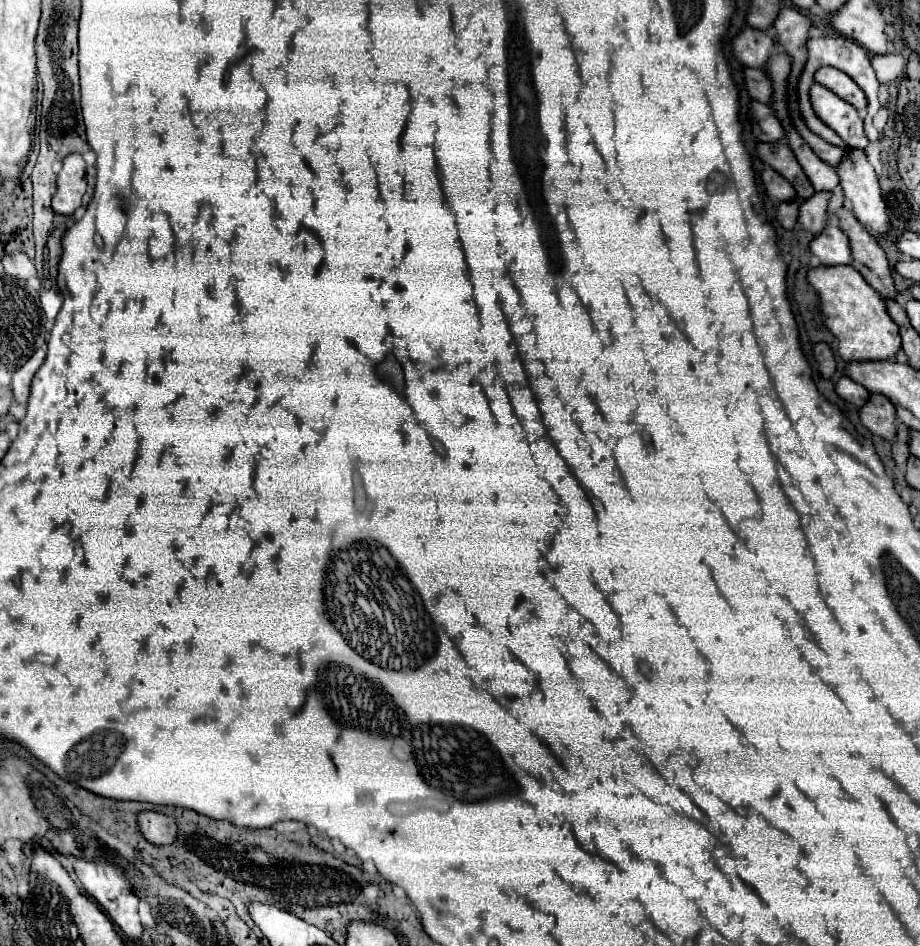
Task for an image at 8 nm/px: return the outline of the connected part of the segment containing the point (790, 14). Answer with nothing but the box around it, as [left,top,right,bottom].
[775,8,813,84]

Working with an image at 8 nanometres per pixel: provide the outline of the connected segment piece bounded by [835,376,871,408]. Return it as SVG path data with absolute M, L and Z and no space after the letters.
M841 376L841 378L837 380L837 384L835 384L835 390L837 390L837 394L839 394L843 400L855 404L857 408L861 408L861 406L865 404L865 400L869 400L869 396L871 396L867 388L863 388L863 386L857 384L855 380L851 380L849 376Z

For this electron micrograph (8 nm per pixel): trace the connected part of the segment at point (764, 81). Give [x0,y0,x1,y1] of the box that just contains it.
[745,68,773,104]

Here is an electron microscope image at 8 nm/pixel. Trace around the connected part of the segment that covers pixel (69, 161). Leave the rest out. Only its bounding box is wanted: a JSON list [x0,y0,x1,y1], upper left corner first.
[51,154,87,214]

